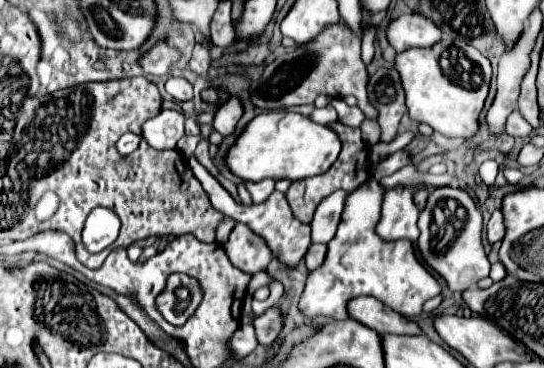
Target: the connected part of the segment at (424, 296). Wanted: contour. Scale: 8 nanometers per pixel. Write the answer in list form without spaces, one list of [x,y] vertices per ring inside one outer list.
[[[370,179],[368,183],[364,183],[360,189],[356,189],[354,193],[350,193],[346,197],[346,205],[344,205],[336,235],[328,243],[326,261],[320,269],[309,271],[304,295],[302,295],[298,305],[301,313],[306,313],[306,315],[330,315],[332,319],[348,319],[346,305],[348,305],[350,299],[354,299],[358,295],[374,295],[378,301],[382,301],[384,305],[388,305],[390,309],[398,311],[404,317],[418,317],[422,313],[422,305],[428,299],[440,295],[442,285],[426,269],[426,265],[420,263],[420,259],[416,257],[412,241],[400,239],[400,241],[386,243],[374,233],[374,227],[376,227],[378,215],[380,215],[380,207],[382,207],[382,195],[384,195],[384,189],[378,185],[378,181]]]

